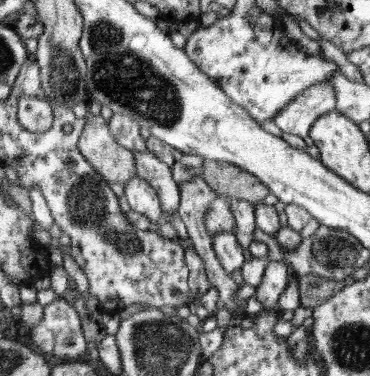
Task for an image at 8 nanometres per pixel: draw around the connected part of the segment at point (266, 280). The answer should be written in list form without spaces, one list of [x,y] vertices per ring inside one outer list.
[[[268,259],[262,280],[257,286],[254,298],[262,304],[265,311],[276,310],[282,291],[288,286],[292,275],[286,262]]]

